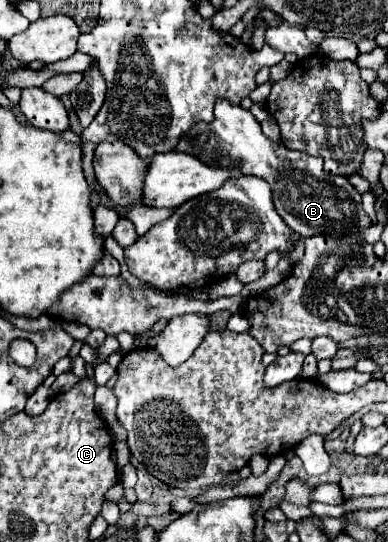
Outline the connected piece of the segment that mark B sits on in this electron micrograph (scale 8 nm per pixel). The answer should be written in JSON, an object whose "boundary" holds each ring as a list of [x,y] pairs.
{"boundary":[[[217,101],[215,119],[211,123],[193,125],[193,129],[181,137],[175,151],[189,153],[207,165],[235,163],[239,165],[241,173],[265,179],[273,191],[275,211],[301,237],[311,237],[317,233],[343,237],[343,233],[357,233],[371,225],[361,207],[361,195],[353,189],[347,177],[327,175],[323,171],[321,157],[273,143],[263,135],[255,117],[231,101]]]}

